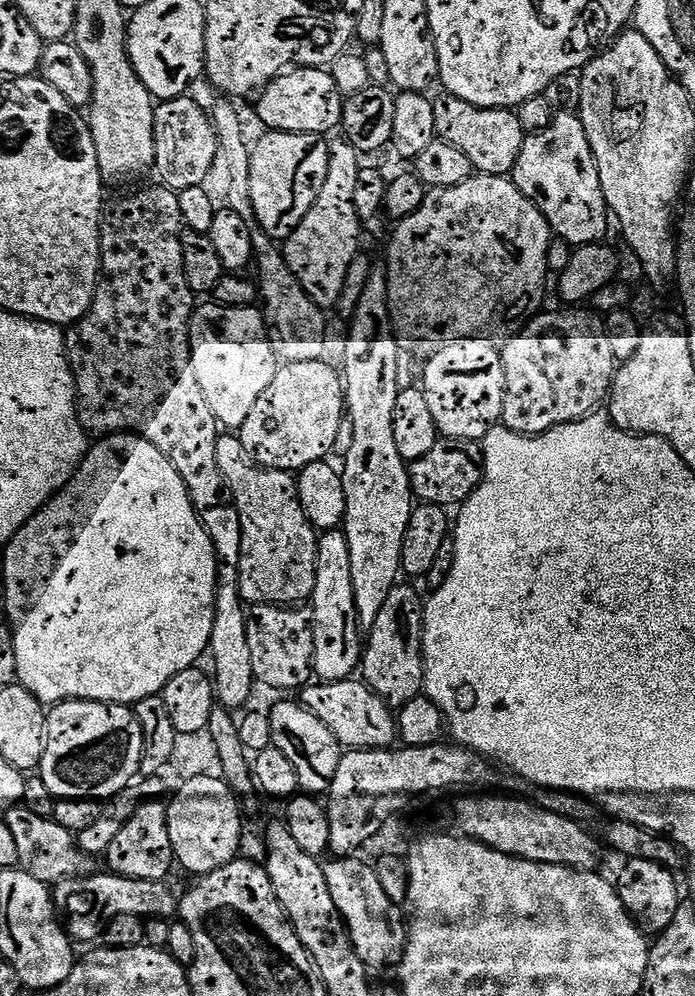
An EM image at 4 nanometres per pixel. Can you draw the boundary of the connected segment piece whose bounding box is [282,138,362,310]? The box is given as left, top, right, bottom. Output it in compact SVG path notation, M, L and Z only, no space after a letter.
M337 138L329 143L326 182L322 182L322 190L314 206L310 206L306 218L302 218L294 234L290 234L282 244L283 256L294 278L317 307L323 310L335 309L339 305L347 272L361 251L362 221L354 206L354 190L358 187L358 174L362 167L360 160L361 153L347 140Z

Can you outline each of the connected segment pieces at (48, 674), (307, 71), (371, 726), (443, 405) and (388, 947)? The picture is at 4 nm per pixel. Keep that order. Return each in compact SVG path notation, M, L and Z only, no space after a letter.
M113 434L95 441L97 444L91 445L90 451L80 461L79 468L72 475L71 480L26 522L26 526L22 526L22 530L18 530L18 534L14 534L14 538L3 545L4 552L4 604L3 611L8 613L8 622L12 625L12 637L14 638L14 654L18 658L18 670L16 678L18 684L37 697L44 706L55 706L61 704L63 700L89 700L90 702L98 702L99 704L122 704L125 706L135 706L138 702L142 702L151 696L159 696L163 693L164 687L170 682L170 678L174 678L174 674L182 674L182 670L193 667L197 663L196 660L200 655L209 651L208 643L212 637L214 630L214 614L216 613L216 579L220 573L220 565L216 563L216 551L210 542L210 538L206 534L206 530L202 526L200 517L196 514L196 507L192 505L192 499L188 493L186 482L182 482L182 474L178 474L178 470L174 470L174 466L170 462L170 458L166 458L166 454L162 454L162 450L158 450L158 446L154 446L149 440L143 440L141 436L135 434Z
M296 68L276 77L259 93L256 116L273 132L293 132L324 136L341 127L344 118L345 97L334 86L331 71L323 68Z
M363 679L312 682L299 693L298 700L310 710L310 714L314 714L314 718L319 718L330 729L334 738L338 738L341 749L391 749L397 743L398 729L393 709L381 696L377 696Z
M488 338L453 340L433 351L436 353L429 358L428 365L424 368L422 391L430 406L430 414L434 414L439 435L443 439L480 442L491 428L501 423L506 402L506 370L502 366L500 348L492 344L495 343Z
M332 858L329 859L329 864L323 865L326 886L330 886L330 898L334 898L334 906L338 906L344 924L348 927L350 938L354 942L354 950L358 950L358 958L362 958L365 968L375 970L375 968L388 968L391 964L392 967L399 965L408 945L409 925L406 923L405 913L382 890L375 867L371 863L363 864L356 859L360 858Z

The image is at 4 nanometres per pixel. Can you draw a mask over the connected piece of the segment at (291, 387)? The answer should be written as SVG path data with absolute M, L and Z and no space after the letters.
M327 361L285 363L275 374L246 422L238 430L243 449L260 468L280 466L284 472L299 472L316 461L327 459L346 416L343 379Z

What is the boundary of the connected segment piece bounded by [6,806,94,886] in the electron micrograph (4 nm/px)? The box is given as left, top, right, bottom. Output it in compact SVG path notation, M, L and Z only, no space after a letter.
M13 806L7 809L6 819L10 834L14 834L14 843L18 846L19 867L38 878L38 882L55 886L65 878L87 876L93 871L93 857L81 850L73 832L64 829L53 818L39 817L25 806Z

